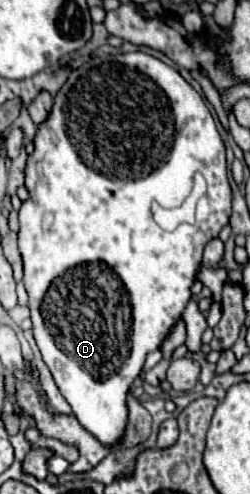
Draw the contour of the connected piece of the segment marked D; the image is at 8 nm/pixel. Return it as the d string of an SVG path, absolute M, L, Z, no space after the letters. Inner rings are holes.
M124 53L124 55L106 55L106 57L92 57L86 61L80 69L72 69L66 83L54 97L52 115L38 127L34 153L28 157L26 163L26 189L30 193L30 199L22 203L20 207L20 231L18 231L18 245L20 255L24 259L24 285L28 289L28 305L32 311L32 323L34 323L34 339L42 351L42 357L62 391L64 399L70 403L74 417L78 423L98 439L106 449L114 449L122 443L126 421L128 421L128 409L126 409L126 395L132 387L134 379L140 375L144 359L150 351L160 349L164 337L170 333L172 325L180 319L188 299L192 297L190 287L196 281L196 273L200 269L202 249L208 239L218 237L220 229L228 223L230 217L230 183L226 175L226 151L224 143L218 135L216 123L202 101L202 97L194 91L190 83L184 81L184 77L170 65L162 63L160 59L148 55L148 53ZM168 171L200 171L206 179L208 191L200 197L200 205L196 207L196 223L182 223L174 231L164 231L150 213L152 199L160 195L160 185L168 181ZM66 301L66 307L60 307L58 303Z

